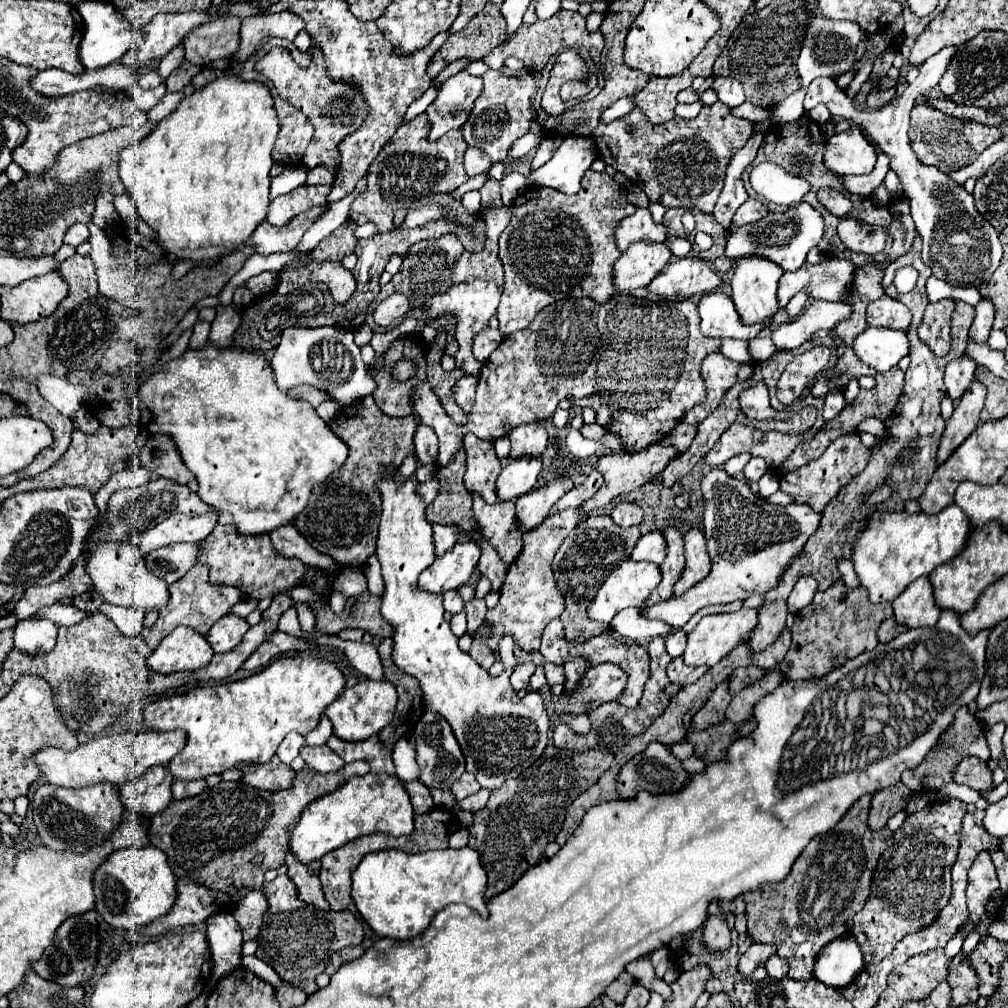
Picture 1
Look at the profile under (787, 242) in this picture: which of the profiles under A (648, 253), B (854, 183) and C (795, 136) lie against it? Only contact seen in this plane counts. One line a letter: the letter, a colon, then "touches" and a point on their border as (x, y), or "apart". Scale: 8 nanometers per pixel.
A: apart
B: apart
C: touches (811, 204)

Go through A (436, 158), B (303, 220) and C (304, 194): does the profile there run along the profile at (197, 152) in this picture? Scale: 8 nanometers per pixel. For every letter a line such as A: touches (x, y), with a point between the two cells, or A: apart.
A: apart
B: touches (253, 232)
C: touches (268, 209)

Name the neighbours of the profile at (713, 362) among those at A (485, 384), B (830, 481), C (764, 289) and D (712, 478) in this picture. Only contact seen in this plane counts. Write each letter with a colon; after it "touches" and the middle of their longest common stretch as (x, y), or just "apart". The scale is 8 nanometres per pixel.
A: touches (703, 384)
B: apart
C: apart
D: apart

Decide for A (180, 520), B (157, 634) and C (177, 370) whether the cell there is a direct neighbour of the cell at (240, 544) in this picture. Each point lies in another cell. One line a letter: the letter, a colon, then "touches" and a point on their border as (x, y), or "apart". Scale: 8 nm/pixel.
A: touches (210, 533)
B: touches (219, 584)
C: touches (247, 535)

